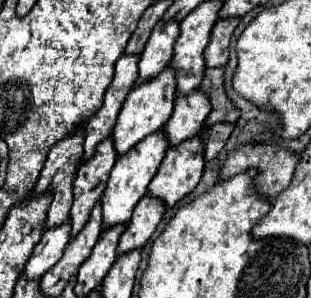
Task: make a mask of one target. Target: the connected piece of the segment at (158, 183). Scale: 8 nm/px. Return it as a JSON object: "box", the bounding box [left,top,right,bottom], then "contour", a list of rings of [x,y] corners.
{"box":[147,136,203,208],"contour":[[[195,136],[181,146],[167,150],[159,172],[149,184],[147,194],[161,198],[167,208],[173,208],[199,184],[203,166],[203,142],[199,136]]]}

